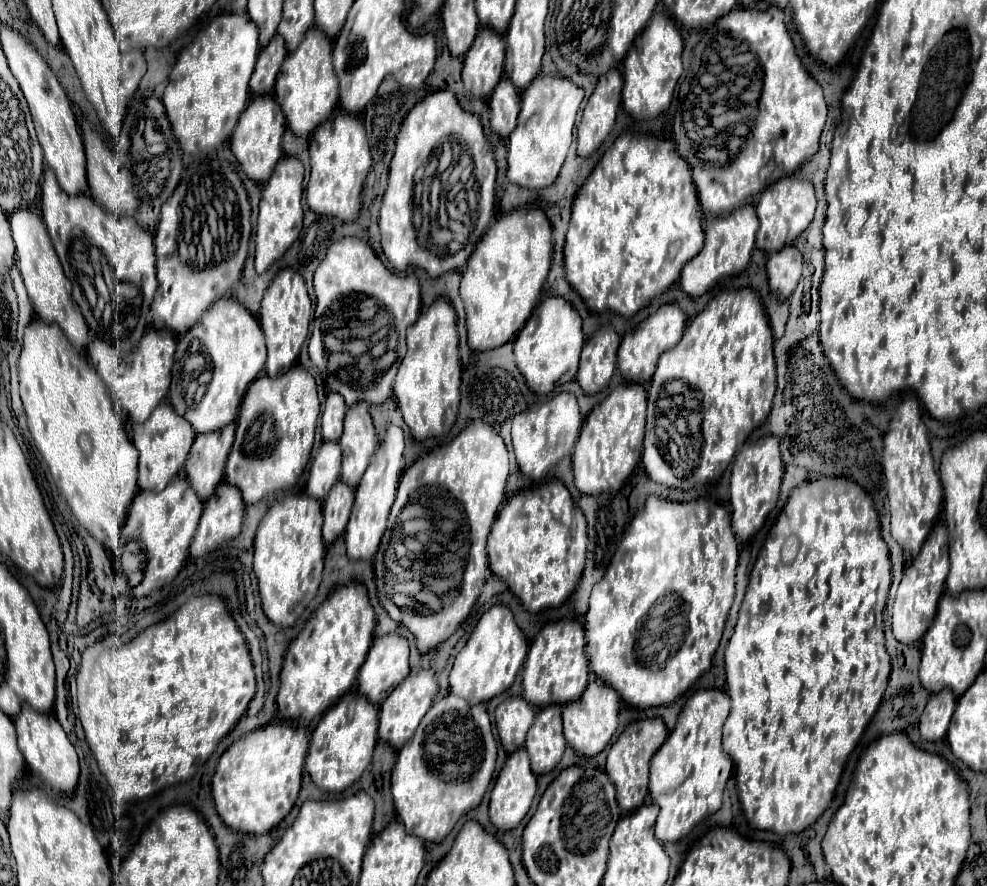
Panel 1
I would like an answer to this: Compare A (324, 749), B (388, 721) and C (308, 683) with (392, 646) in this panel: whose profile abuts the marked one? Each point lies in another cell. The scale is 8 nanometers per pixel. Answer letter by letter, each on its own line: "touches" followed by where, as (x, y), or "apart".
A: touches (366, 697)
B: touches (393, 687)
C: touches (364, 662)

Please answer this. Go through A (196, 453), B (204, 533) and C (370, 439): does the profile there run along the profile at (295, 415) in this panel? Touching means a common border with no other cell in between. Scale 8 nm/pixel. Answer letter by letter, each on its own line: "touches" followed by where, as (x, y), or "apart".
A: touches (229, 451)
B: touches (238, 489)
C: apart

